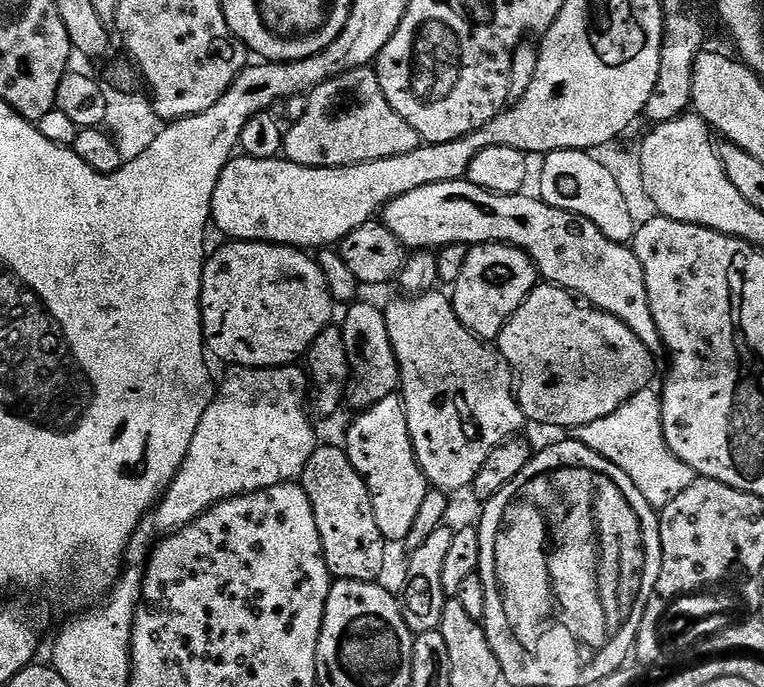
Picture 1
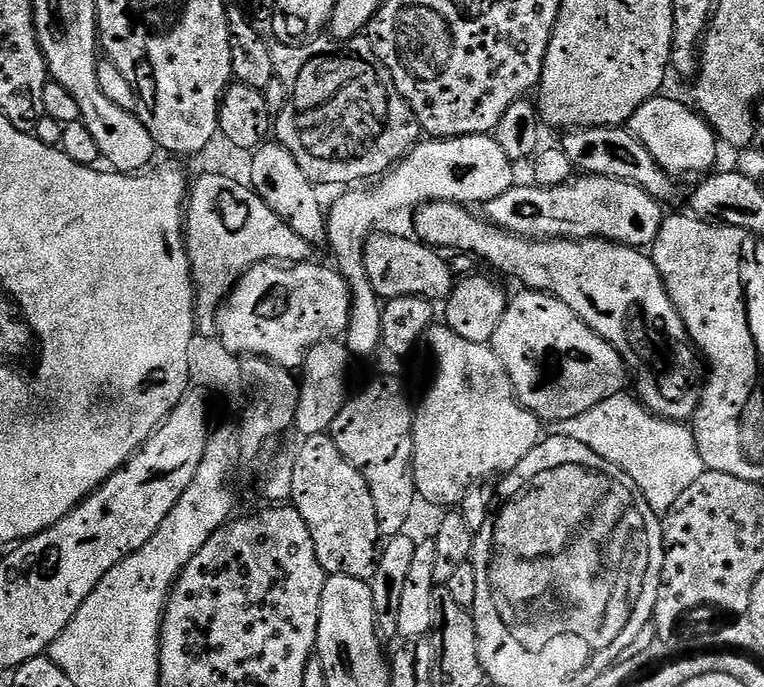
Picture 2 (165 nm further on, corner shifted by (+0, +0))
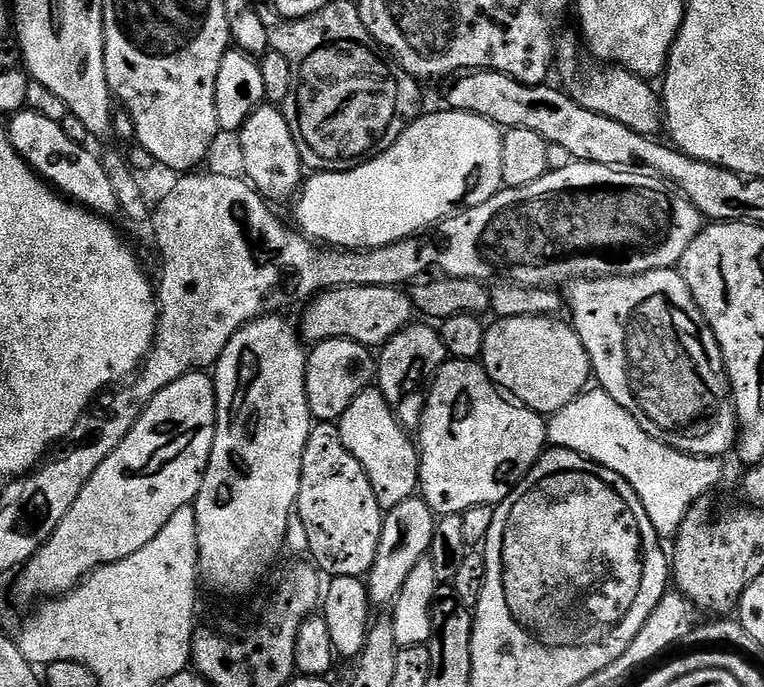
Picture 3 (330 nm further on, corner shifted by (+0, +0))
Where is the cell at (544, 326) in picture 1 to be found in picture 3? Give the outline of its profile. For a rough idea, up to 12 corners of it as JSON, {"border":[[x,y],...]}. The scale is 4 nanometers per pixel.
{"border":[[500,318],[484,333],[493,384],[541,414],[589,387],[571,323]]}

